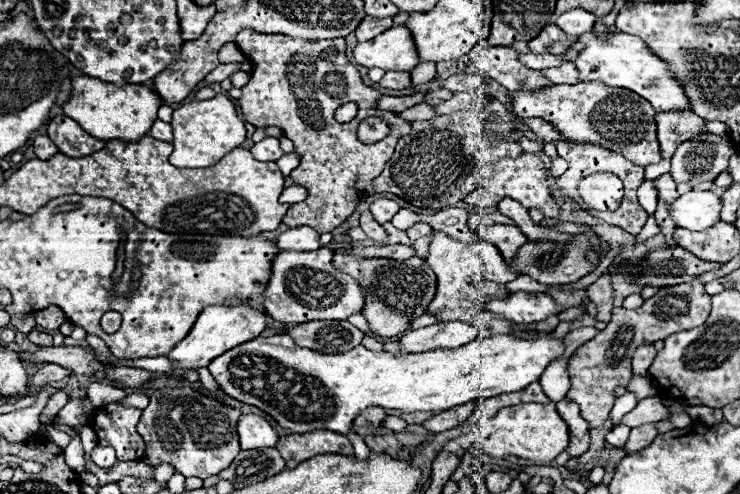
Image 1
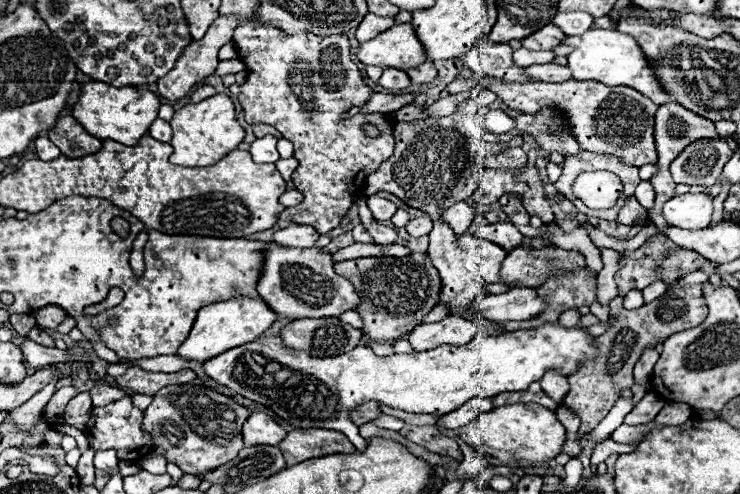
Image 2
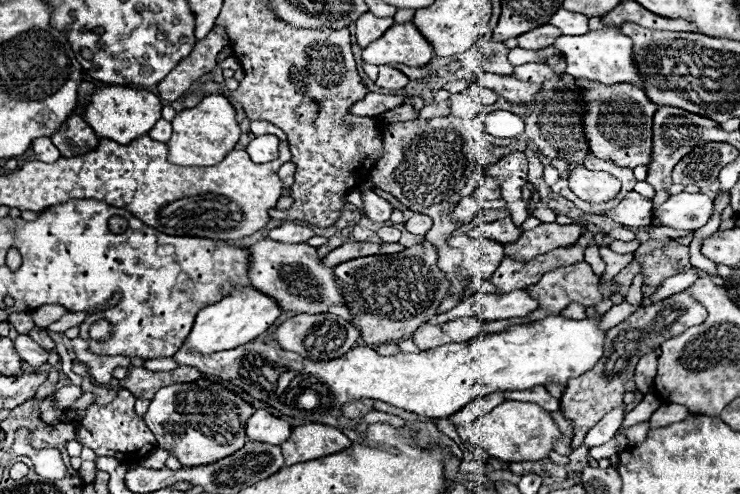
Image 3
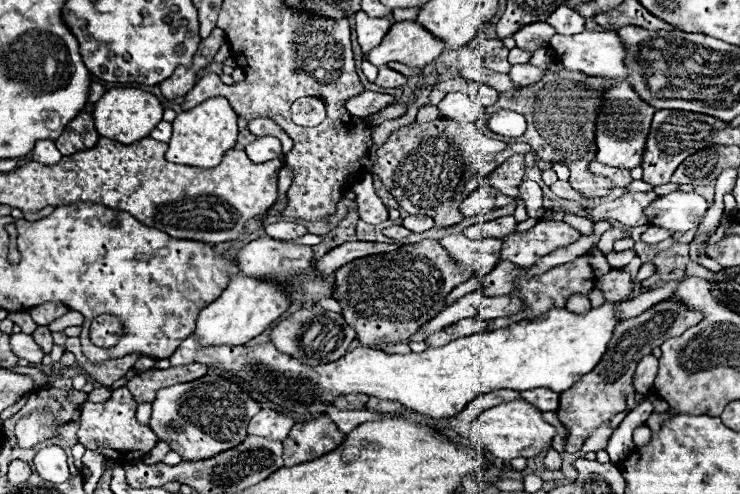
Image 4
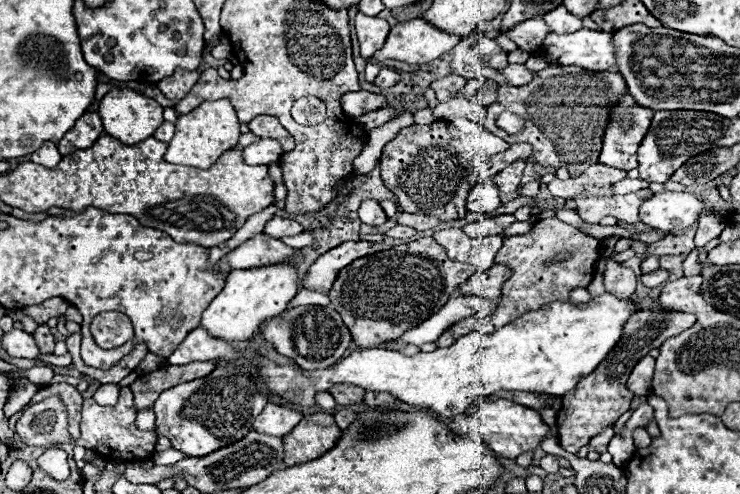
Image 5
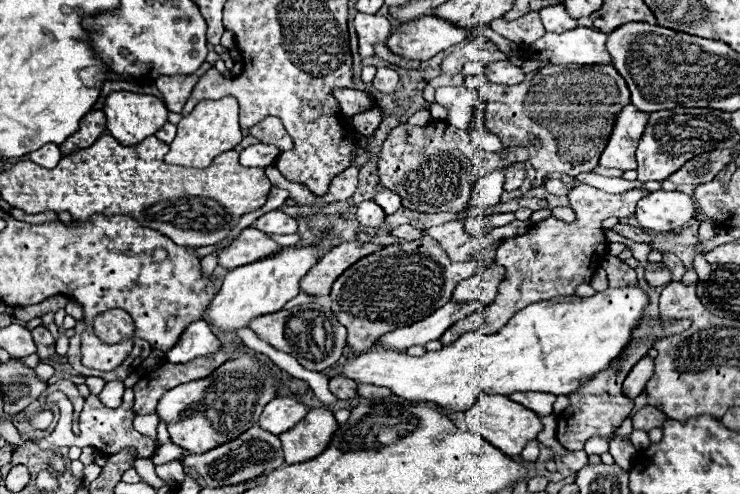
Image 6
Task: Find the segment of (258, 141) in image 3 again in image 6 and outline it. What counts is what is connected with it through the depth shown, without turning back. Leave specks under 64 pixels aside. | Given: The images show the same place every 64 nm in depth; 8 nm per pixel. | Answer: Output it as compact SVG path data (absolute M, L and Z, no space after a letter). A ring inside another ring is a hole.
M254 144L240 152L240 164L244 168L266 168L266 166L274 164L278 154L280 154L280 150L276 146Z

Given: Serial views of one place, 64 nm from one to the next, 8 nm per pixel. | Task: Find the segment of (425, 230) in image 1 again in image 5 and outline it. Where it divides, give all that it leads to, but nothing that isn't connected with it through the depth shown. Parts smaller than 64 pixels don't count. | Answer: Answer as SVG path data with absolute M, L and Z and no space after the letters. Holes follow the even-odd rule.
M396 212L396 220L402 226L410 226L418 232L436 228L440 224L440 220L436 216L426 216L426 214L408 214L408 212Z

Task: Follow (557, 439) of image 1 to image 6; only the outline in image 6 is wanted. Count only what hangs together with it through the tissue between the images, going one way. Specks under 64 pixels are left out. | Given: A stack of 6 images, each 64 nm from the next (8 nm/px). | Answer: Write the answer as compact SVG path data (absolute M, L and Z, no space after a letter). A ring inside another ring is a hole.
M482 394L482 396L478 396L474 406L464 412L464 420L466 420L470 432L484 436L490 444L494 444L496 448L500 448L508 456L518 456L522 452L522 448L530 440L534 440L538 436L538 432L542 430L540 416L536 412L530 412L522 404L512 402L510 398L506 398L502 394Z

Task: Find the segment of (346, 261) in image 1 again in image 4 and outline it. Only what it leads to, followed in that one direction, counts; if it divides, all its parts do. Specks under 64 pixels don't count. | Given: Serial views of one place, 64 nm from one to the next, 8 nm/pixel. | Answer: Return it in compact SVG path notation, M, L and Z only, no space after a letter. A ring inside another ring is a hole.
M426 238L416 244L404 244L394 252L382 252L382 254L370 254L358 260L348 262L346 266L336 270L336 294L334 298L342 306L342 316L346 324L350 324L356 334L358 342L366 346L378 346L388 342L404 342L408 336L414 334L422 324L432 320L446 302L446 296L462 282L466 282L472 276L468 268L462 268L460 264L452 262L450 256L446 256L446 250L438 244L434 238Z

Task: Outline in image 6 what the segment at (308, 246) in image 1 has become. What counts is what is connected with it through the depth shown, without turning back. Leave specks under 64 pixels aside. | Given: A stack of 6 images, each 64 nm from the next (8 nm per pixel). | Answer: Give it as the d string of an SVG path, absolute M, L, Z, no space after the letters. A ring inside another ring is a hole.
M272 210L264 216L260 216L254 226L266 234L296 234L298 224L294 218L290 218L288 214L280 212L280 210Z

